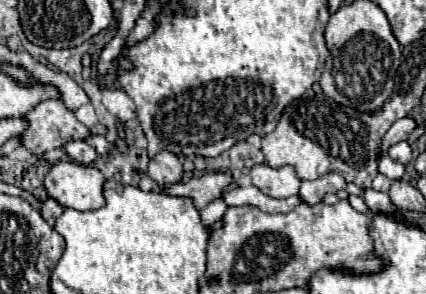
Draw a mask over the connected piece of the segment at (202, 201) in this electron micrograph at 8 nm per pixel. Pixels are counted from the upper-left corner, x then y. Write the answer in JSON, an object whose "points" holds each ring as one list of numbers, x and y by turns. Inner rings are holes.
{"points":[[215,172,215,174,203,174,199,178,191,178,187,182,173,184,169,188,157,188,159,192,167,192,171,196,189,196,195,202,197,210,203,210,209,202,217,200,223,196,225,188,235,184,237,180,231,174,225,172]]}

